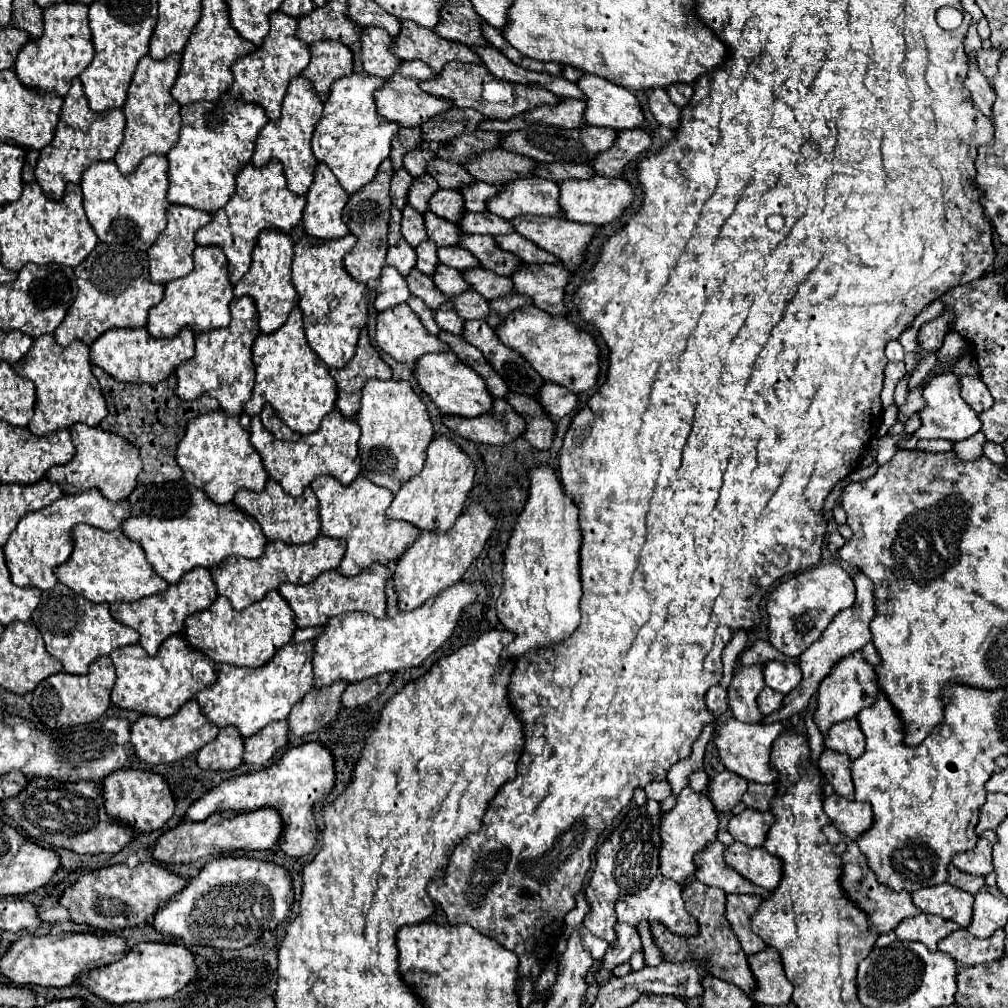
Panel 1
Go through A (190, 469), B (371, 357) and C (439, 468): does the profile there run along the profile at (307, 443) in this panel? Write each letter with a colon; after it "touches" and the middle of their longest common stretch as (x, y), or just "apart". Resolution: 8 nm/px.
A: touches (260, 456)
B: touches (343, 413)
C: apart

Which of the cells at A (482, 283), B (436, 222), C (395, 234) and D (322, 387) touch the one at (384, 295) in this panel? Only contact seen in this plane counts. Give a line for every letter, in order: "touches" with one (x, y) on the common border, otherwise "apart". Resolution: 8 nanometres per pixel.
A: apart
B: apart
C: apart
D: apart

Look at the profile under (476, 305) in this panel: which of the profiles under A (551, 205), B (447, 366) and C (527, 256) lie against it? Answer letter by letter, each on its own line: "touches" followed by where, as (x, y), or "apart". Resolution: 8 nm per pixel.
A: apart
B: apart
C: apart

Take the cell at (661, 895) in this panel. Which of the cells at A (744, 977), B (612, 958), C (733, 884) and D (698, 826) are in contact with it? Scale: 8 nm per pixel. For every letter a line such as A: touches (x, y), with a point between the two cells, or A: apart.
A: touches (688, 913)
B: touches (628, 923)
C: apart
D: touches (670, 879)

